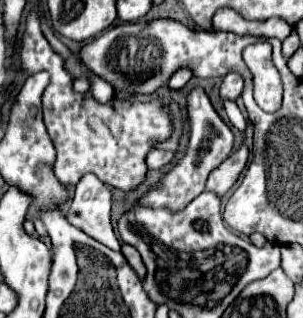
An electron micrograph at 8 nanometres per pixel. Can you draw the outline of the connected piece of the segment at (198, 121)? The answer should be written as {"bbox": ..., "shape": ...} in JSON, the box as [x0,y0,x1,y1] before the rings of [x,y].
{"bbox":[142,87,234,211],"shape":[[[196,87],[196,89],[190,91],[190,95],[188,95],[188,115],[190,115],[190,127],[192,127],[188,151],[178,161],[178,165],[164,177],[164,181],[142,197],[142,203],[148,205],[148,207],[168,207],[168,209],[174,209],[174,211],[184,209],[192,199],[196,199],[204,191],[204,185],[206,185],[206,179],[208,179],[210,171],[216,169],[232,151],[234,135],[228,129],[228,125],[218,117],[218,113],[214,111],[214,107],[212,107],[212,103],[206,97],[202,87]]]}

